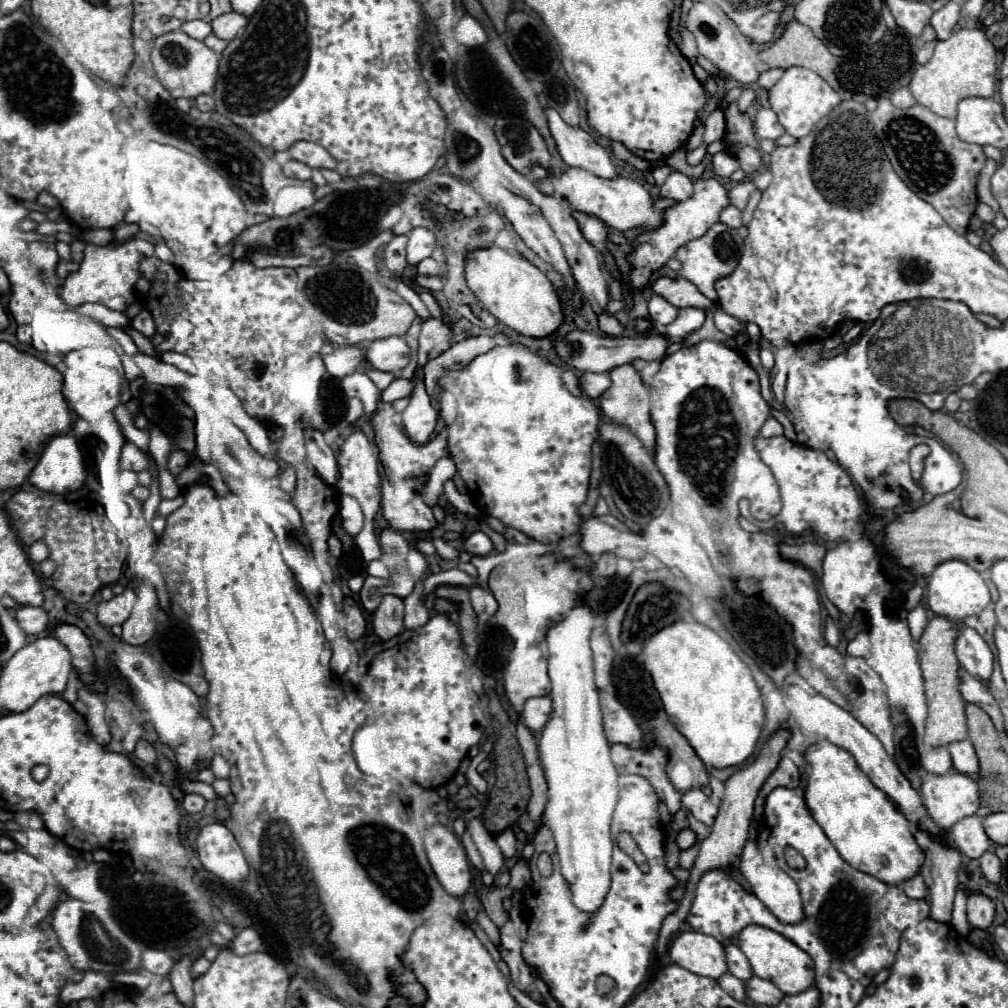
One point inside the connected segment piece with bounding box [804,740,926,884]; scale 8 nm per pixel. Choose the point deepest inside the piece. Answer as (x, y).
(870, 833)

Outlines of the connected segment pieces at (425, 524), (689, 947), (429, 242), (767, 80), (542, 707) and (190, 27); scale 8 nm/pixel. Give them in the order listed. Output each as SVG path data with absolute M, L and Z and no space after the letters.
M386 478L382 480L382 514L400 532L430 532L436 528L434 514L422 502L422 496L410 488L396 488Z
M694 930L678 932L676 938L670 942L668 954L678 966L698 976L718 980L722 974L728 972L724 944L712 936Z
M414 228L408 234L408 264L416 266L420 260L428 258L436 246L436 236L428 228Z
M776 68L776 70L768 70L768 72L762 72L760 78L758 78L758 86L764 88L764 90L770 90L770 88L782 78L782 74L784 74L784 70L780 70L780 68Z
M550 696L530 698L530 700L524 704L522 720L524 720L524 724L526 724L532 732L538 732L538 730L542 730L544 724L548 722L550 710L552 710L552 700L550 700Z
M190 20L190 22L184 22L180 30L186 32L186 34L188 34L190 38L194 38L194 40L204 40L204 38L212 32L210 24L204 22L204 20Z

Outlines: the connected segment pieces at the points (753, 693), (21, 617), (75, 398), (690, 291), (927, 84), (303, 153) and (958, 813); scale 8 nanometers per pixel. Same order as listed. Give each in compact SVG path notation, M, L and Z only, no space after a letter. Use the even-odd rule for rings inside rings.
M678 620L644 642L642 660L668 718L706 766L738 766L754 752L764 724L762 696L752 670L724 638L700 622Z
M22 606L16 610L16 622L26 634L40 634L48 626L48 614L42 608Z
M108 346L84 348L64 356L66 372L64 372L64 398L72 406L72 410L86 422L96 422L104 414L112 412L120 404L120 390L124 384L124 368L120 356Z
M676 276L676 278L658 278L652 284L652 290L654 290L654 294L666 298L676 308L694 306L694 308L706 310L706 308L714 306L714 302L710 302L704 294L700 294L698 288L690 280L686 280L682 276Z
M962 28L954 32L948 40L938 42L934 56L928 64L918 66L912 76L910 90L918 104L930 108L934 114L942 118L950 118L956 122L958 104L968 96L992 98L996 92L996 56L998 50L986 38L982 28Z
M296 142L290 150L290 156L298 162L304 162L312 168L330 168L330 170L336 170L336 160L328 154L326 148L322 148L320 144L316 142Z
M960 772L930 776L920 788L920 798L928 816L942 830L950 830L960 818L972 816L980 808L976 780Z

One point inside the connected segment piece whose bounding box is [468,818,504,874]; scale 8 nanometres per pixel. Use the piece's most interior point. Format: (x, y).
(484, 841)

